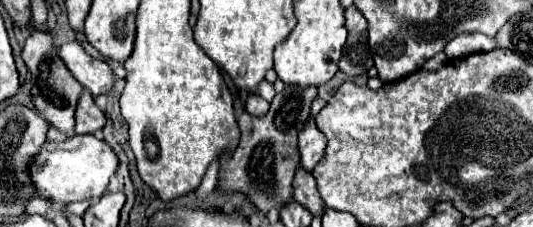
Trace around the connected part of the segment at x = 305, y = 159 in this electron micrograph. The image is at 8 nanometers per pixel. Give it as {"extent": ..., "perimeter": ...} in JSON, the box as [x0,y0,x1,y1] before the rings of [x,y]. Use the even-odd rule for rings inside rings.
{"extent":[298,119,326,173],"perimeter":[[[312,119],[310,125],[306,125],[306,129],[302,129],[302,133],[298,135],[298,147],[302,155],[300,165],[312,173],[314,167],[324,159],[324,149],[326,149],[326,137],[322,137]]]}

